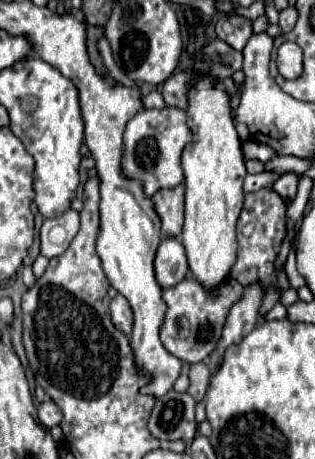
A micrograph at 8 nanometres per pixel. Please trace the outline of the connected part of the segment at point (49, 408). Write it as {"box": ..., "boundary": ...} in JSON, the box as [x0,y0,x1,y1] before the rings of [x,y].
{"box":[37,399,63,429],"boundary":[[[47,399],[47,401],[39,403],[37,411],[39,411],[39,421],[41,421],[47,429],[51,429],[53,425],[59,425],[59,423],[61,423],[61,419],[63,419],[61,409],[59,409],[51,399]]]}

